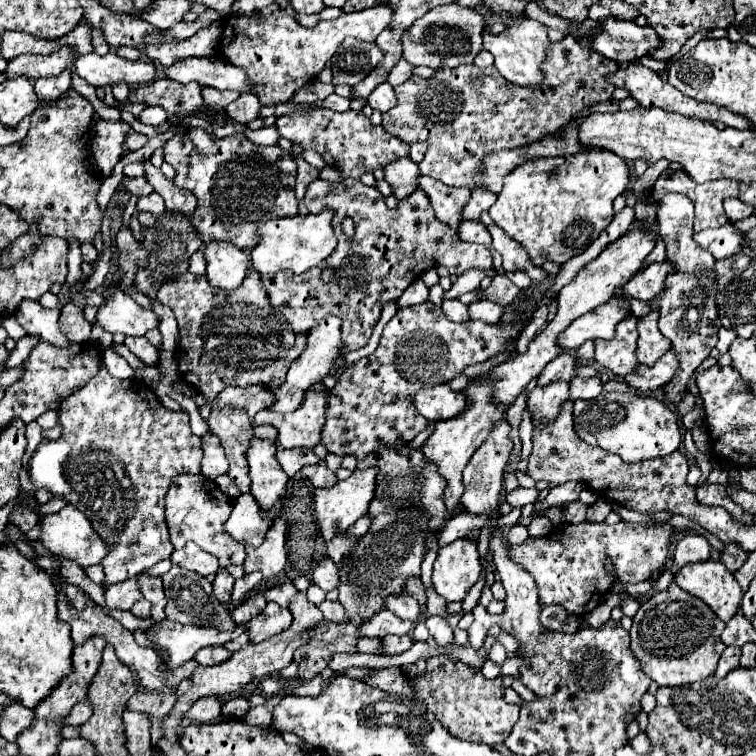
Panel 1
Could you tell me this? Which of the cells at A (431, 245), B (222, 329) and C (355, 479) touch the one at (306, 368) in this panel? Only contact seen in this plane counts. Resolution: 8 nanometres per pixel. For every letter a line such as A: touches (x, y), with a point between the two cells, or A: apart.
A: touches (340, 328)
B: touches (292, 362)
C: apart

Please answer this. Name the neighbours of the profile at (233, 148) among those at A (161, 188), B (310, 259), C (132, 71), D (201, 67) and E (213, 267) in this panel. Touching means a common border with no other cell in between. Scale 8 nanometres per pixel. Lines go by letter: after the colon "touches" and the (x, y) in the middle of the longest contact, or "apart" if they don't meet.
A: touches (187, 190)
B: touches (267, 221)
C: apart
D: apart
E: touches (229, 242)

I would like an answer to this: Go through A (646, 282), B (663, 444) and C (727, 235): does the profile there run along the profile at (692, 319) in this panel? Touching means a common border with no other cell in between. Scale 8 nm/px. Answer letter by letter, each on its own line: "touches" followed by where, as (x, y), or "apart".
A: touches (670, 274)
B: touches (668, 403)
C: touches (702, 247)

